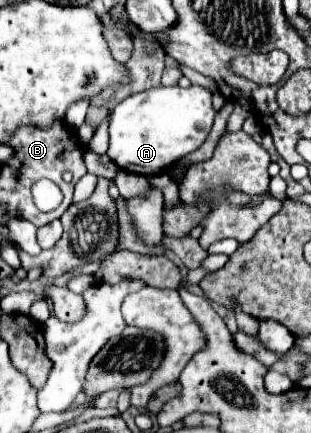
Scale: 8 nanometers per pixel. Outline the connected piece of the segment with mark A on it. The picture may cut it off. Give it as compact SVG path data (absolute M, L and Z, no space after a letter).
M160 86L128 96L112 110L108 120L108 158L130 174L154 176L168 172L168 168L172 168L182 156L194 152L210 134L216 116L210 98L212 94L200 86Z

